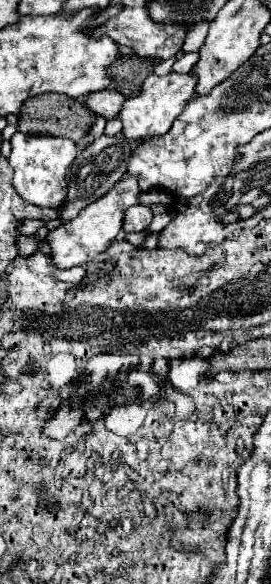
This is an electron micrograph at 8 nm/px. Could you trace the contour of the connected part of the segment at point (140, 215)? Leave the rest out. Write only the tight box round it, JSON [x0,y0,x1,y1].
[124,206,152,232]

